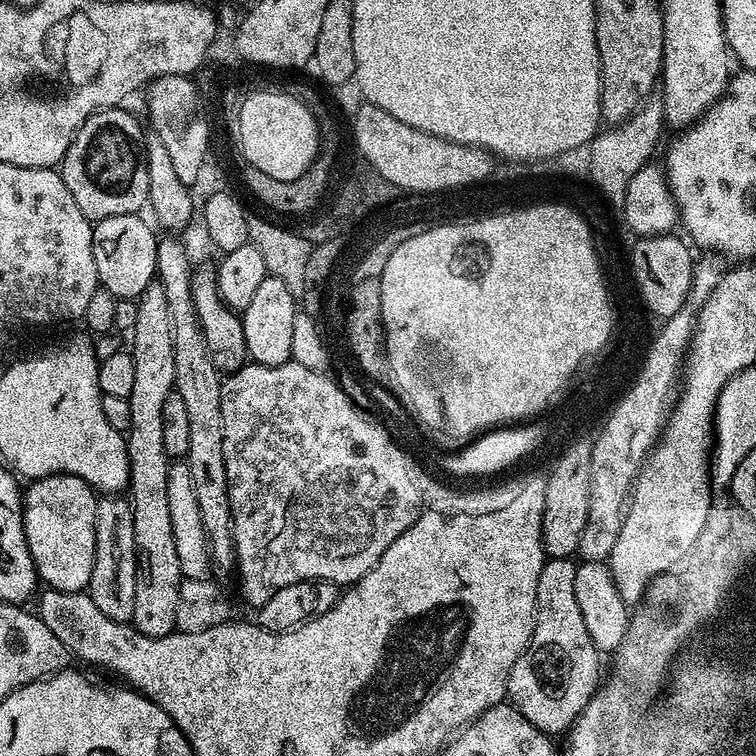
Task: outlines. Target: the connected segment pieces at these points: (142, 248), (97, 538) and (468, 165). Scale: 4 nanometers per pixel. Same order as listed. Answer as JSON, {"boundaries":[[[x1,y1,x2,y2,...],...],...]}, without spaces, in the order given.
{"boundaries":[[[118,214,105,220,95,221,92,229,94,266,98,270,99,287,110,290,110,294,114,294,117,300,135,300,142,294,142,290,146,290,146,286,157,279,158,236,152,233,153,225,151,223,148,225,142,217,140,214]],[[104,494,96,501,94,514,94,570,90,570,88,596,114,622,129,623,134,614,134,582,136,581,136,543,134,514,131,503,120,494]],[[364,102,360,109,356,112,359,119,357,121,357,135,360,139,360,146,364,149,365,155,372,160,373,164,376,164,377,168,380,168,381,172,384,172,388,179,394,180,399,184,408,185,411,188,443,188,448,187,452,184,468,183,469,180,476,180,477,177,484,176,484,173,488,172,489,160,488,156,480,151,475,150,475,148,458,148,455,144,446,144,444,141,436,140,429,136,420,135,420,130,414,126,406,126,406,122,398,122,398,118,394,118,394,114,386,114,386,110,382,110,378,106]]]}

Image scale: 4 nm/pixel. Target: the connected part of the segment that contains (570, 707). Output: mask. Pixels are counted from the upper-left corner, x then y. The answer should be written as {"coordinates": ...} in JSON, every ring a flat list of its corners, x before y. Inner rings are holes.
{"coordinates":[[551,558,545,559,542,566,542,574,538,574,538,594,536,595,536,621,534,622,534,630,532,631,532,641,526,646,526,650,518,658,518,662,514,662,514,666,508,675,508,695,507,699,510,701,513,708,518,711,530,721,533,726,540,732,545,734,553,734,552,732,560,732,560,734,567,733,568,729,576,723,579,716,589,707,588,704,592,700,592,695,596,692,596,683,600,680,600,660,602,660,601,653,596,651,594,642,590,642,590,633,586,631,586,625,582,614,578,611,578,602,574,595,574,574,576,573,576,564,571,559,554,560]]}

